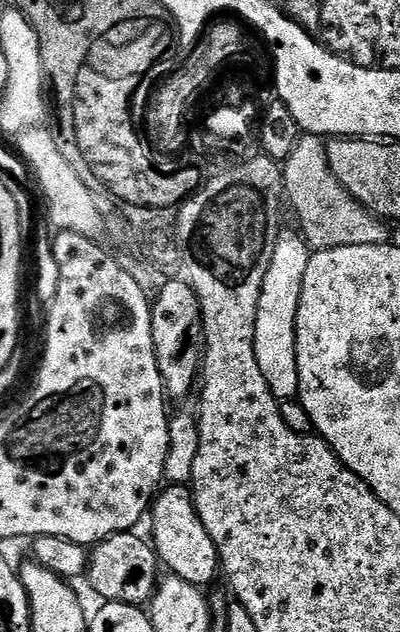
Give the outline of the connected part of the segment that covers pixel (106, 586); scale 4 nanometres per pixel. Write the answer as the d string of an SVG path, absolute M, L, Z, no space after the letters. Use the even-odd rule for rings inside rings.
M132 531L107 537L88 552L87 580L89 587L105 603L126 603L144 608L153 598L159 582L159 560L148 539L135 537Z

